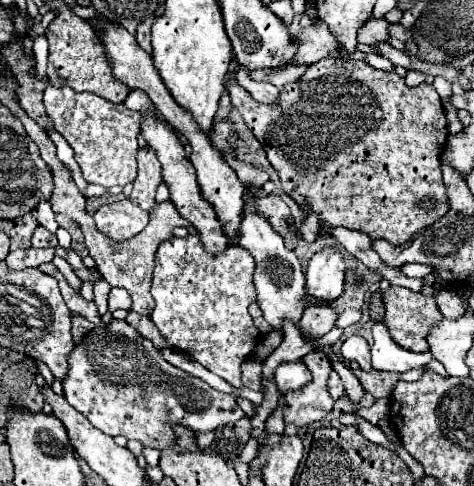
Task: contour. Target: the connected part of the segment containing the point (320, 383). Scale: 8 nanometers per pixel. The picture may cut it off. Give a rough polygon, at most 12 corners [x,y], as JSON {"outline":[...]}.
{"outline":[[312,350],[312,382],[286,396],[284,424],[298,428],[326,418],[330,360]]}

